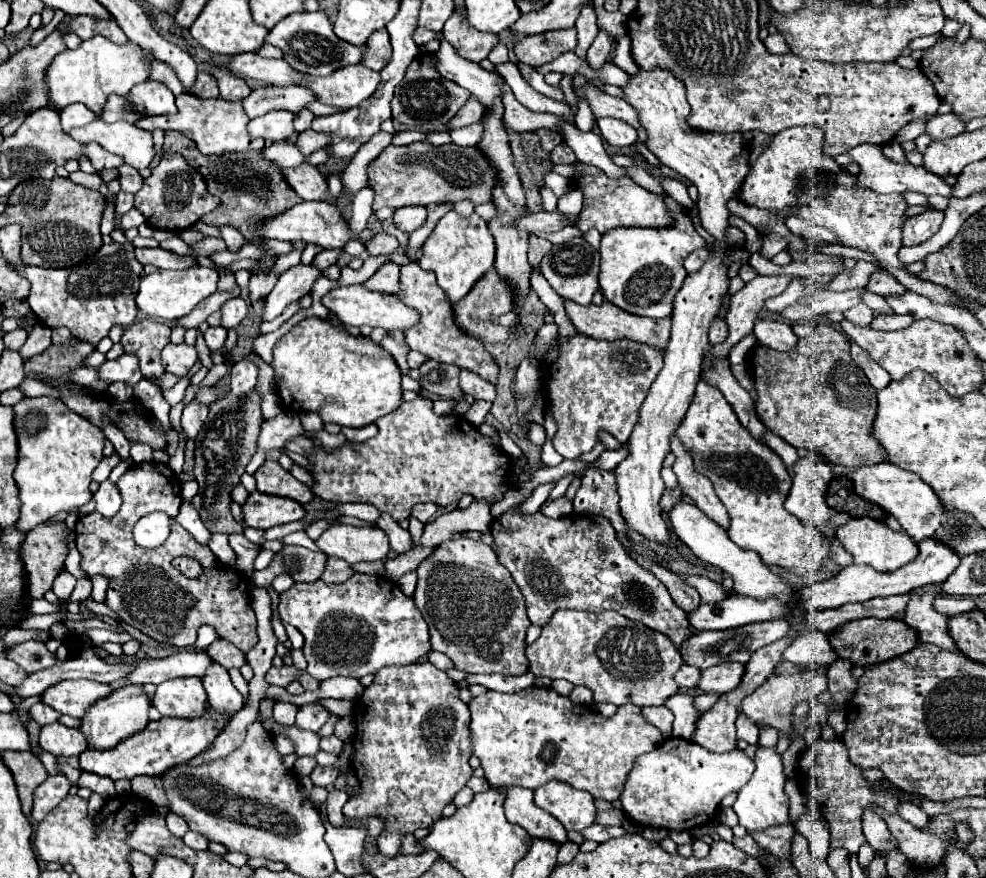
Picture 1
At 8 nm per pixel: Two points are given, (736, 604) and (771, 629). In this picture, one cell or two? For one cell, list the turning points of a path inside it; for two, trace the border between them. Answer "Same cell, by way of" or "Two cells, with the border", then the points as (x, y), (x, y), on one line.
Two cells, with the border (697, 631), (729, 630), (739, 628), (740, 626), (745, 626), (746, 624), (753, 624), (763, 622), (766, 620), (773, 620), (774, 618), (790, 619)

